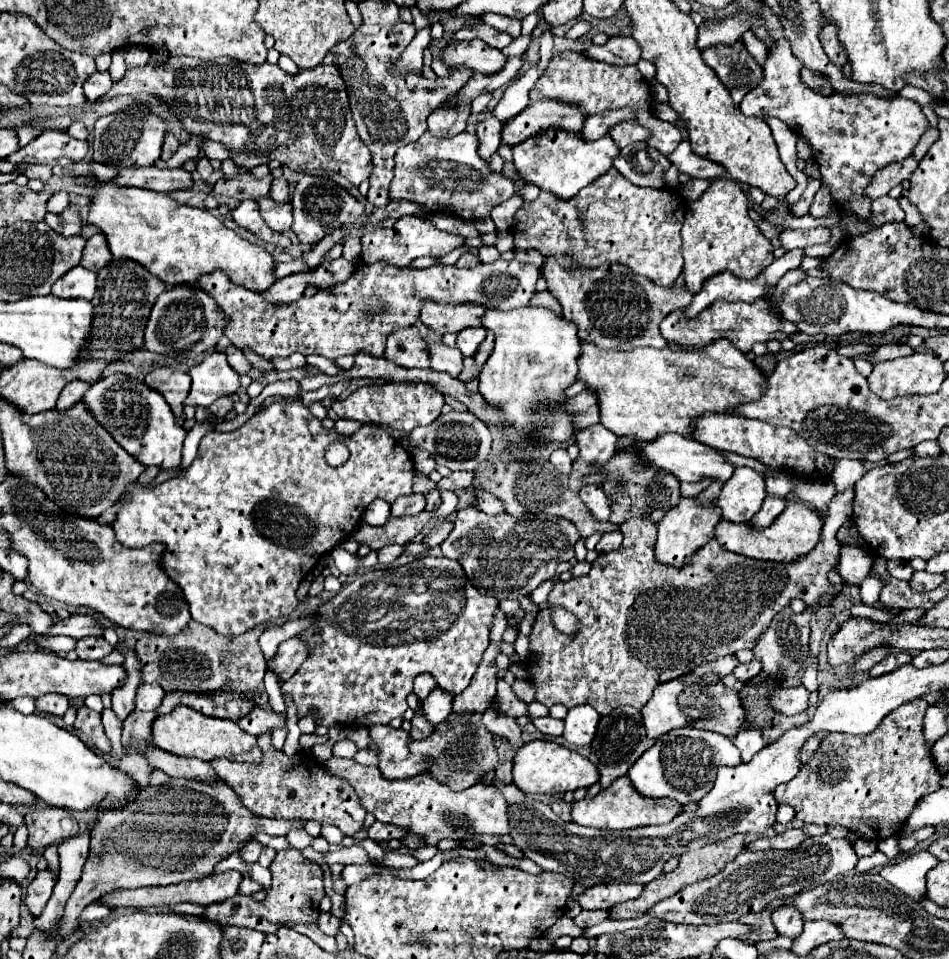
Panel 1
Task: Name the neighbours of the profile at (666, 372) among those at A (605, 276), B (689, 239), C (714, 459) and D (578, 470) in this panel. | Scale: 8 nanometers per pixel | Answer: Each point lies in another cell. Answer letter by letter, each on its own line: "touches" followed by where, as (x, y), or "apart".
A: touches (622, 349)
B: apart
C: touches (653, 438)
D: touches (608, 429)

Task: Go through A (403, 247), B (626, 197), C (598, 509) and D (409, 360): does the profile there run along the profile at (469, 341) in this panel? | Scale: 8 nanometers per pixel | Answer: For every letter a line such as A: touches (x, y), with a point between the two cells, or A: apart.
A: apart
B: apart
C: apart
D: apart

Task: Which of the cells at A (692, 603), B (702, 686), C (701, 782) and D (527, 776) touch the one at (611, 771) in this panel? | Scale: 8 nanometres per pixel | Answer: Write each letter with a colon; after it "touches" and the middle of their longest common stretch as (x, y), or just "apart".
A: touches (622, 705)
B: touches (644, 726)
C: touches (640, 755)
D: touches (595, 767)

